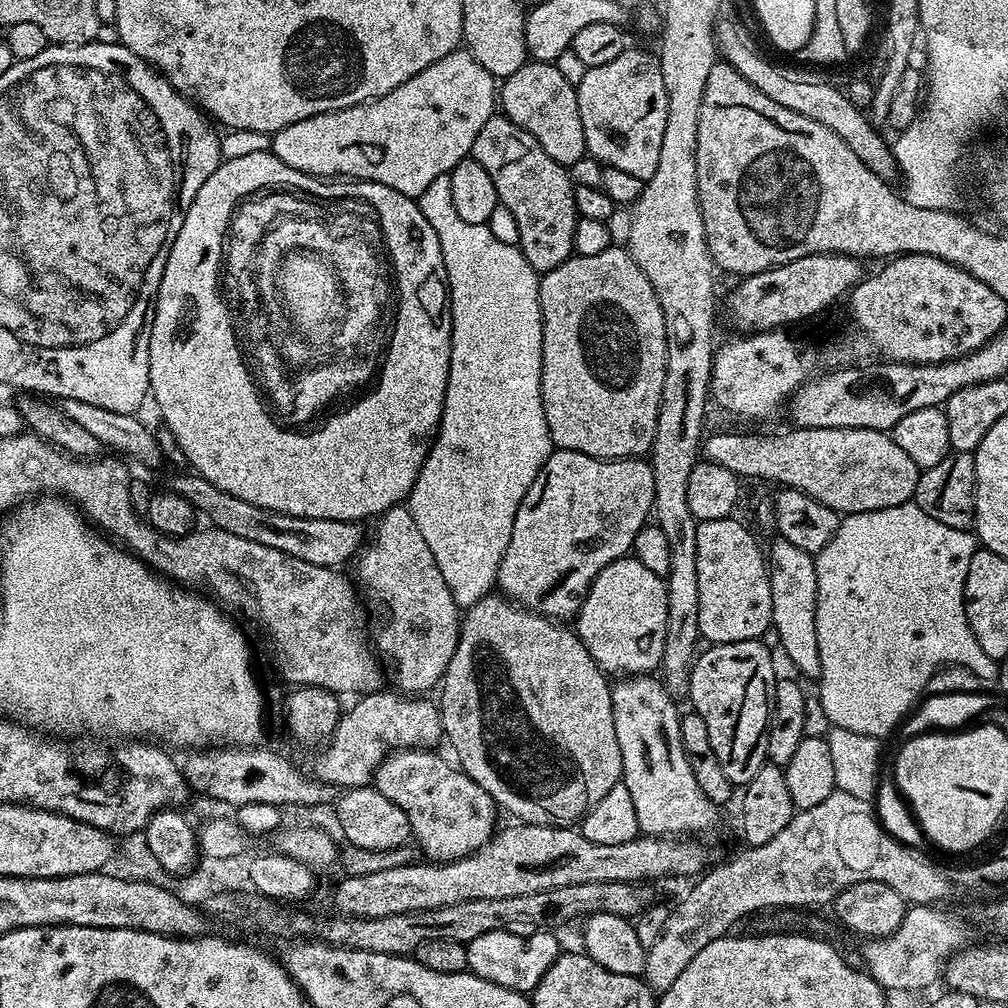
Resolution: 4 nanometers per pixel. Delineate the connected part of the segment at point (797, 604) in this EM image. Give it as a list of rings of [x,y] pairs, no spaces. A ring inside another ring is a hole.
[[[775,539],[774,544],[769,546],[766,556],[768,562],[768,577],[770,578],[771,614],[773,631],[790,658],[791,662],[806,676],[815,679],[820,675],[821,660],[818,658],[817,642],[817,568],[815,557],[801,550],[792,542]]]

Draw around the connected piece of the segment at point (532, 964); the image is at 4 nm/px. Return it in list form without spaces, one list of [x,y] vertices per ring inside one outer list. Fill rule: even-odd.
[[[491,932],[482,934],[482,938],[474,938],[467,944],[467,971],[473,972],[486,982],[494,982],[498,986],[506,986],[515,992],[530,994],[542,982],[542,974],[550,970],[550,966],[562,954],[562,947],[555,940],[552,932],[539,932],[529,936]]]

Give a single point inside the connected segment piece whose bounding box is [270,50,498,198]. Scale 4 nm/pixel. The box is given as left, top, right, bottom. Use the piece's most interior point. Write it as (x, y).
(404, 139)

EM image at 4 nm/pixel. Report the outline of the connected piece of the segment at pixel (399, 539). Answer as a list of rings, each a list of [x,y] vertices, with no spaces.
[[[397,506],[386,510],[375,521],[376,529],[370,532],[366,543],[361,547],[358,555],[355,557],[356,576],[354,580],[362,589],[363,597],[367,598],[376,606],[376,616],[380,621],[370,632],[370,640],[374,645],[375,651],[386,661],[387,667],[391,669],[390,680],[392,680],[397,689],[404,694],[428,694],[428,691],[435,689],[443,681],[446,674],[446,666],[450,666],[450,658],[454,658],[454,650],[460,641],[460,626],[462,623],[461,609],[457,608],[454,602],[454,594],[450,594],[450,586],[446,586],[446,578],[442,578],[442,570],[438,570],[438,562],[434,562],[434,554],[430,554],[430,546],[426,546],[426,538],[422,538],[422,530],[418,530],[418,522],[414,522],[414,514],[407,506]]]

